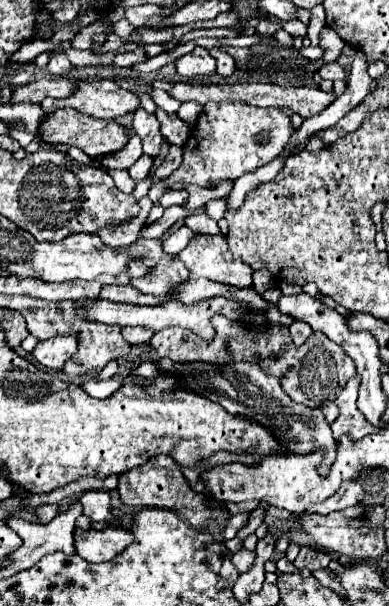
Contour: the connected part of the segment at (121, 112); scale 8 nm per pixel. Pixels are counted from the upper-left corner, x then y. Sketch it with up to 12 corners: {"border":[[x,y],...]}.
{"border":[[80,81],[74,95],[48,99],[44,113],[72,107],[98,119],[140,109],[114,81]]}

